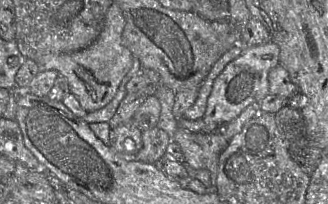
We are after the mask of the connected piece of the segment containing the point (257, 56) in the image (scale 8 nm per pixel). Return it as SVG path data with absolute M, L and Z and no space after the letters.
M272 40L248 47L233 61L228 63L215 79L212 92L208 97L207 108L203 116L205 132L212 133L220 125L236 118L253 103L260 102L269 93L268 75L279 63L280 49Z

